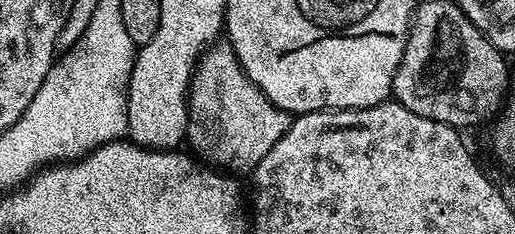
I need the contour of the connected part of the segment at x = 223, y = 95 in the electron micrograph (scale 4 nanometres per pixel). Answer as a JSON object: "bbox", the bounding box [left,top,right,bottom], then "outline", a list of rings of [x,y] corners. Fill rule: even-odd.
{"bbox":[187,41,291,173],"outline":[[[225,41],[210,47],[197,60],[197,65],[193,69],[193,81],[189,85],[187,102],[189,105],[187,143],[188,146],[193,146],[192,154],[202,164],[213,169],[220,169],[225,173],[237,173],[233,171],[252,173],[263,157],[271,152],[275,141],[279,141],[279,137],[283,137],[283,133],[287,133],[291,122],[289,112],[281,111],[245,76],[245,70],[241,68],[237,54]]]}

